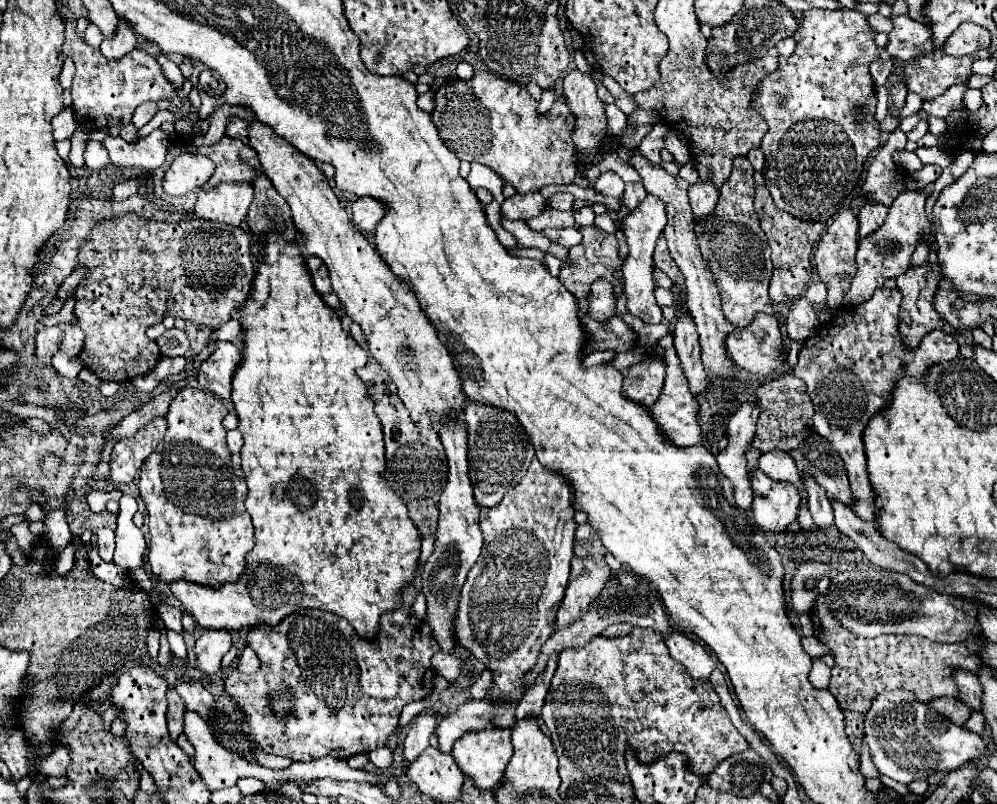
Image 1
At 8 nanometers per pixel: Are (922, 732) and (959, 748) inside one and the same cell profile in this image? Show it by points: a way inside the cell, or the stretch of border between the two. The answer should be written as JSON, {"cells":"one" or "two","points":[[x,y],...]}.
{"cells":"one","points":[[930,736]]}

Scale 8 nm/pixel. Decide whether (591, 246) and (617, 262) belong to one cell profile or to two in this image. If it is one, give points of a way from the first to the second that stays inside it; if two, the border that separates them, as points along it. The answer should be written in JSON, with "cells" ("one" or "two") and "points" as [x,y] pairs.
{"cells":"one","points":[[597,247],[601,253],[612,255]]}

